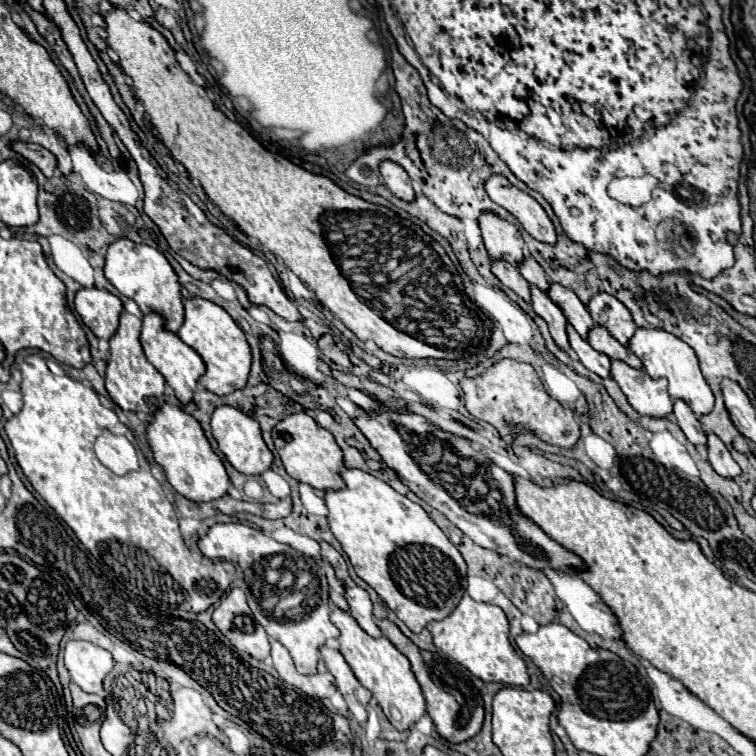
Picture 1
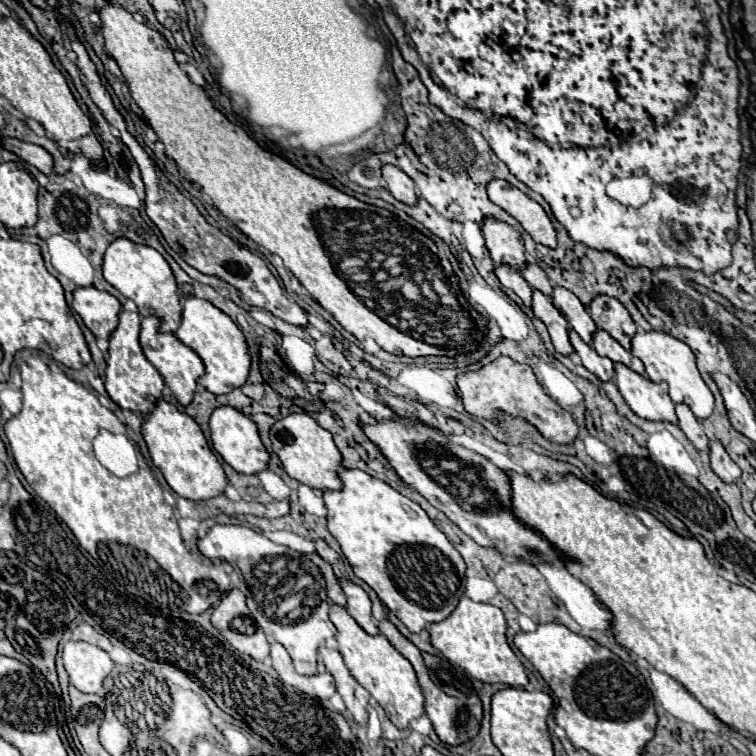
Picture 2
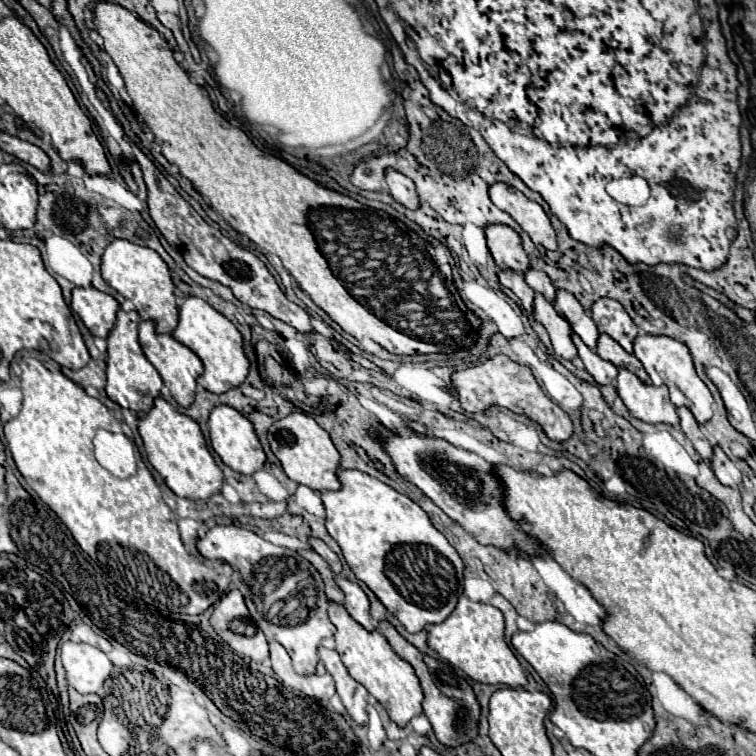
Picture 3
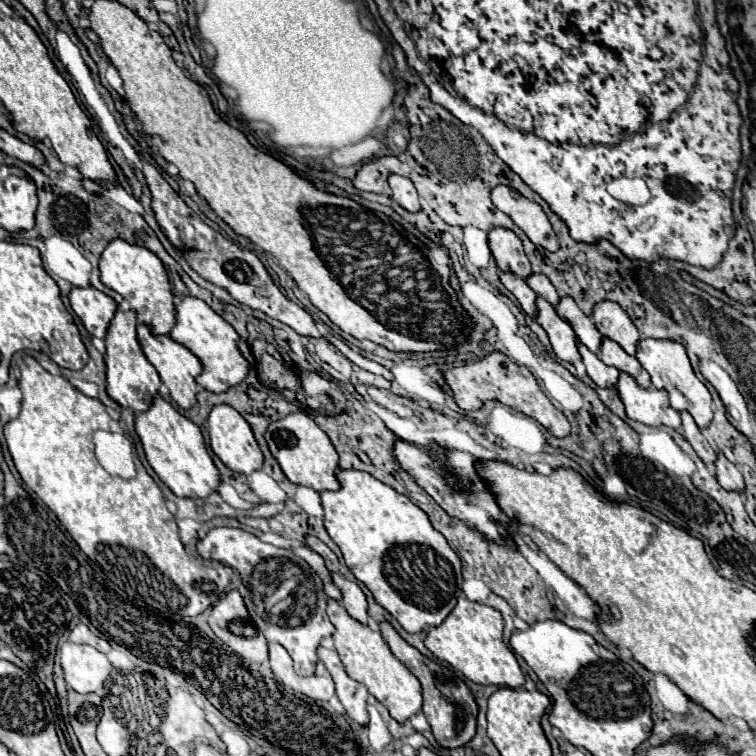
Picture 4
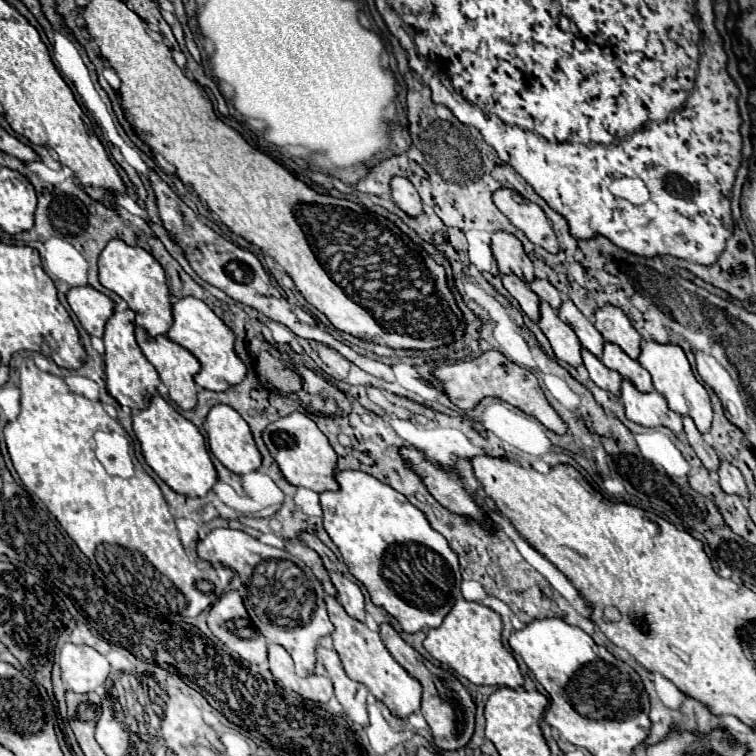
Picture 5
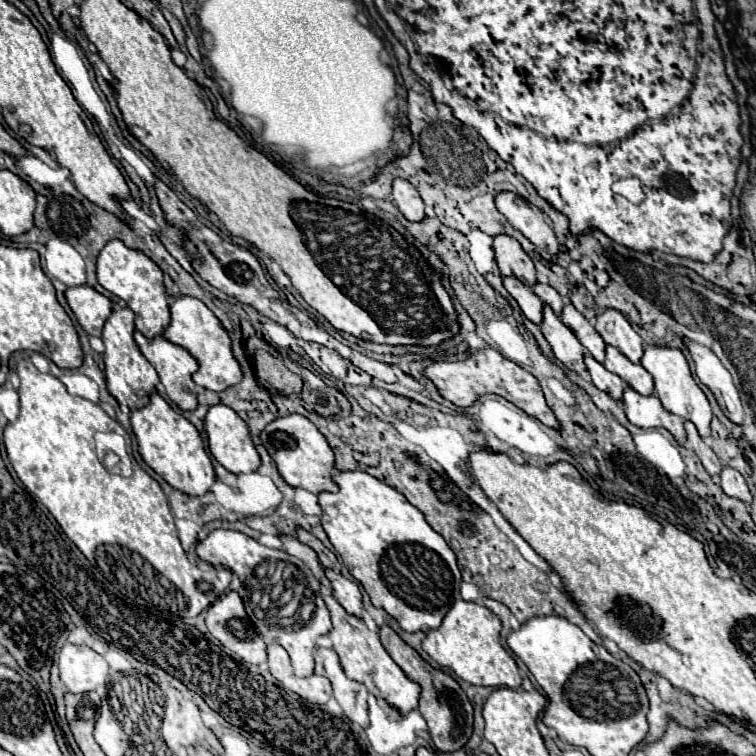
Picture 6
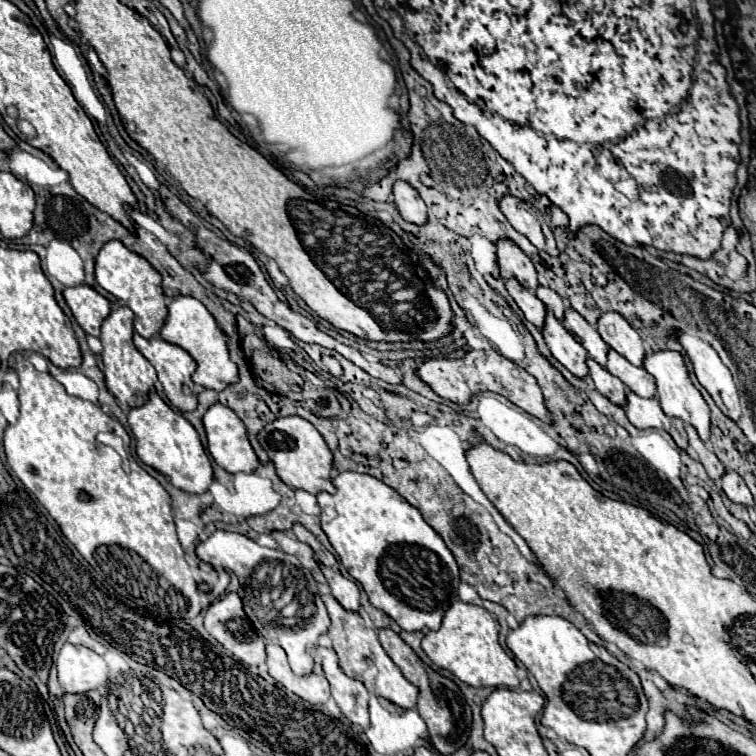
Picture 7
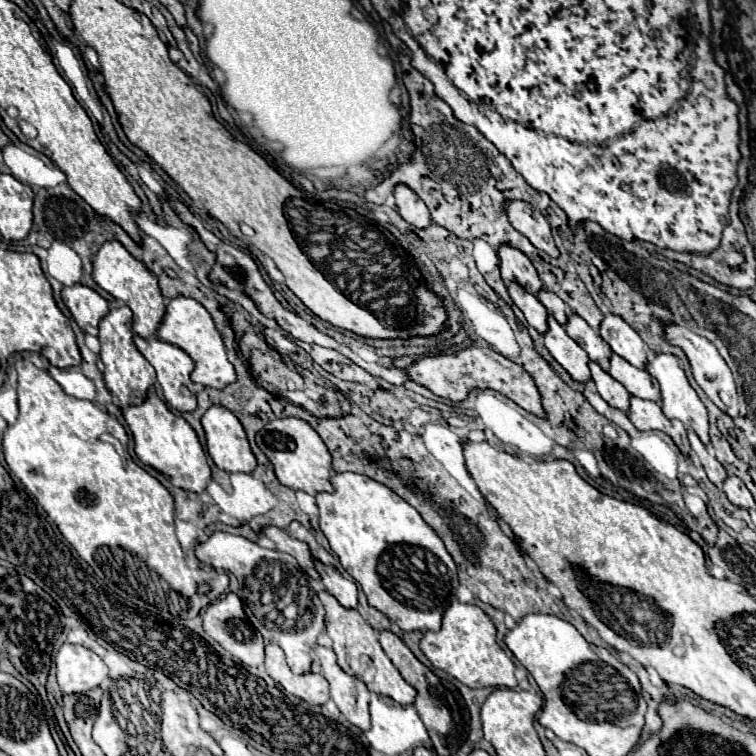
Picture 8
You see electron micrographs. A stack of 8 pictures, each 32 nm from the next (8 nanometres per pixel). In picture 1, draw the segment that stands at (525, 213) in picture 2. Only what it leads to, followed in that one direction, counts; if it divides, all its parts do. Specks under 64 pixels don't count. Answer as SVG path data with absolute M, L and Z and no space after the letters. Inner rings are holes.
M490 176L490 180L486 180L486 192L496 204L516 216L530 236L548 244L556 242L556 230L544 208L530 194L510 184L508 178Z

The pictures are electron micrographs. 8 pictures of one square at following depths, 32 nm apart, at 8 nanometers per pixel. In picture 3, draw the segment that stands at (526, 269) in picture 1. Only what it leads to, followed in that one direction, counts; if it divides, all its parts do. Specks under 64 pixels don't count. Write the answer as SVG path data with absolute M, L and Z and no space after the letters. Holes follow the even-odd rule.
M530 268L530 272L526 272L524 280L528 282L528 286L530 286L534 292L540 292L544 298L554 300L556 288L552 286L550 278L546 276L546 272L540 272L540 270L536 270L536 268Z

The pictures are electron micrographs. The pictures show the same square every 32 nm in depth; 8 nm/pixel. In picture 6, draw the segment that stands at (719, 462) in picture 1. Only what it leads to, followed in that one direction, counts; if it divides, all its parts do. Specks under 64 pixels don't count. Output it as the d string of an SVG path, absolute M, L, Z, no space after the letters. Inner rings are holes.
M724 466L722 472L720 472L720 486L728 496L738 498L738 500L748 502L748 504L752 502L752 494L750 494L750 490L744 482L744 476L738 470L734 470L730 466Z

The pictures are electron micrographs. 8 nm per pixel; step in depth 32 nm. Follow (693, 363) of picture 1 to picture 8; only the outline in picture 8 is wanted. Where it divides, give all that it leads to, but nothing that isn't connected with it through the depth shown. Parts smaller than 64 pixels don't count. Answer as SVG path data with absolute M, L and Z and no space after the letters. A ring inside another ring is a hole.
M656 354L648 360L646 364L646 370L658 380L660 384L660 394L662 394L662 412L668 416L668 418L678 418L680 422L684 422L686 428L692 428L700 440L708 446L710 438L708 438L708 410L704 406L704 402L700 400L698 392L690 386L688 378L686 378L686 372L678 360L678 356L674 354Z

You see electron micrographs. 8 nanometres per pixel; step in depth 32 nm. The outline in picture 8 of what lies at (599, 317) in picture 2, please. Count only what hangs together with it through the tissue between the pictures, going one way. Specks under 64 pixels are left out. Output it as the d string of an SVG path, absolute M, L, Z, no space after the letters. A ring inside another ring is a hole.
M604 316L598 332L618 356L636 368L646 368L646 344L638 332L630 328L620 316Z

